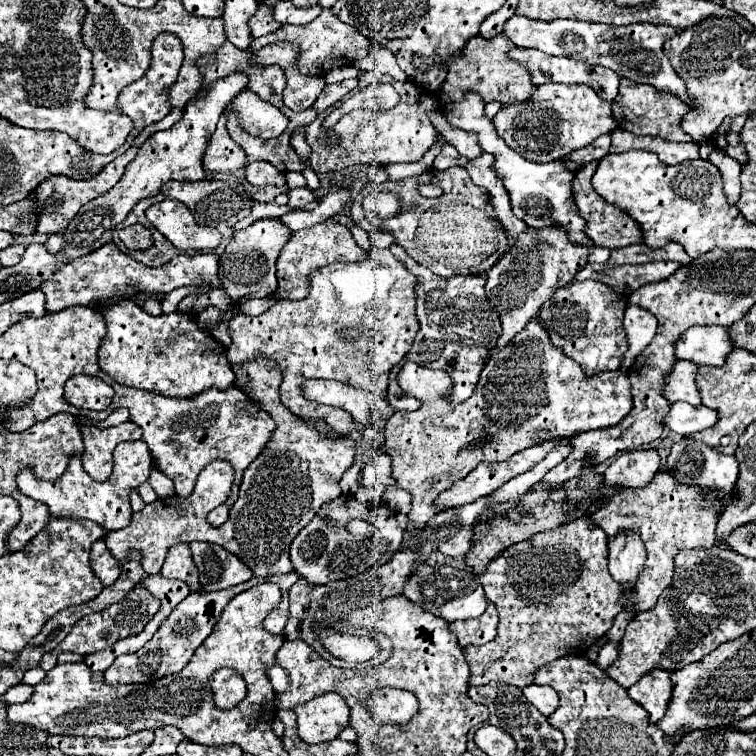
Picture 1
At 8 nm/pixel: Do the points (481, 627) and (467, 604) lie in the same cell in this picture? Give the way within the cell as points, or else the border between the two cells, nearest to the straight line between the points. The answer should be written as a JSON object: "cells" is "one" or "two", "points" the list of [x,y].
{"cells":"two","points":[[449,623],[463,622],[469,619],[479,618],[484,613],[484,610],[487,608],[488,602]]}

